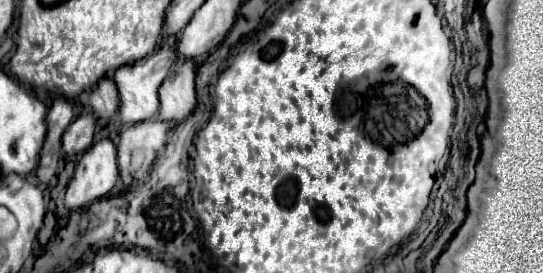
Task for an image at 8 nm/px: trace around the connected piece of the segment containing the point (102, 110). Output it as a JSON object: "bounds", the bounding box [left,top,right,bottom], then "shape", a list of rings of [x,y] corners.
{"bounds":[91,77,119,119],"shape":[[[103,77],[91,91],[91,107],[99,119],[111,119],[119,109],[119,91],[111,77]]]}

